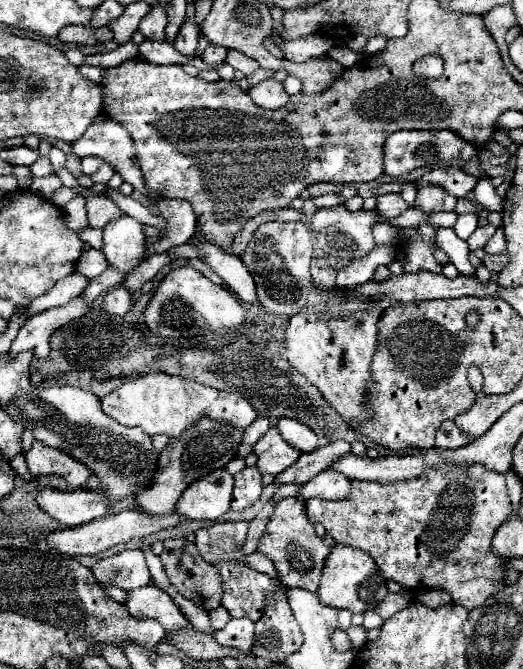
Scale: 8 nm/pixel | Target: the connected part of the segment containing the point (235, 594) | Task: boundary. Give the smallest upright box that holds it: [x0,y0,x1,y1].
[196,521,274,621]

